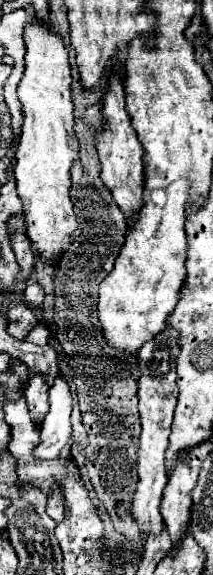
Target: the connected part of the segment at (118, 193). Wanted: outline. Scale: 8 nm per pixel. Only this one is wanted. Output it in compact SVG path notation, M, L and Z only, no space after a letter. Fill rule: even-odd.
M111 78L111 86L103 100L103 116L107 126L103 132L97 134L97 140L95 140L99 160L101 160L101 178L105 186L111 190L111 194L115 196L115 202L123 210L127 222L131 222L135 212L143 206L143 164L141 164L143 150L139 146L135 130L131 128L131 120L125 110L125 92L119 78Z

